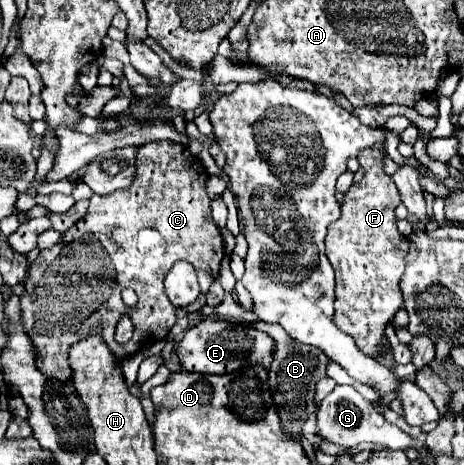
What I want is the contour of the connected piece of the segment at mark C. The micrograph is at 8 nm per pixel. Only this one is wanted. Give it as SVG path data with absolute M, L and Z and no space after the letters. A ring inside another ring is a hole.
M153 142L139 146L137 176L131 188L121 190L119 194L94 194L89 202L87 216L73 228L69 228L59 244L39 252L37 260L27 272L25 292L21 296L21 324L25 326L29 338L33 338L33 344L37 346L37 370L59 382L69 382L73 380L73 370L67 358L69 346L73 342L79 342L89 334L101 334L113 356L117 360L123 360L127 356L133 356L135 352L141 352L141 348L145 346L165 340L167 332L173 328L177 318L187 316L183 312L201 310L205 306L205 294L219 276L221 260L225 256L223 236L211 218L211 200L205 192L207 178L207 170L203 176L203 164L193 154L189 156L187 146L173 142ZM179 260L185 260L195 268L201 288L197 300L183 308L175 308L169 302L163 286L167 272ZM125 288L133 288L139 296L139 306L133 310L127 308L121 300L121 290ZM123 314L127 314L133 322L133 338L129 344L117 344L113 340L115 326Z

